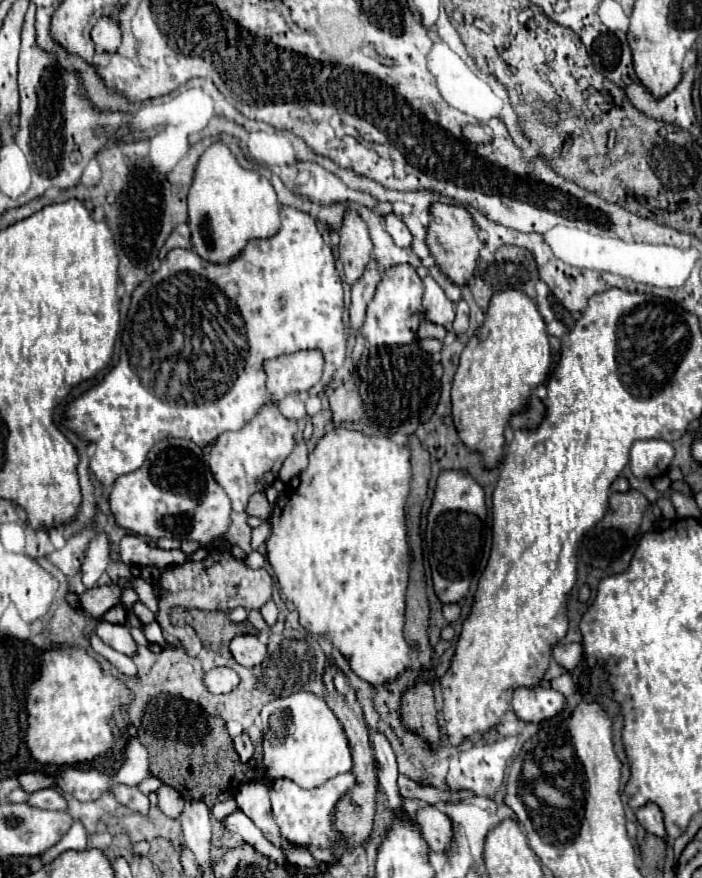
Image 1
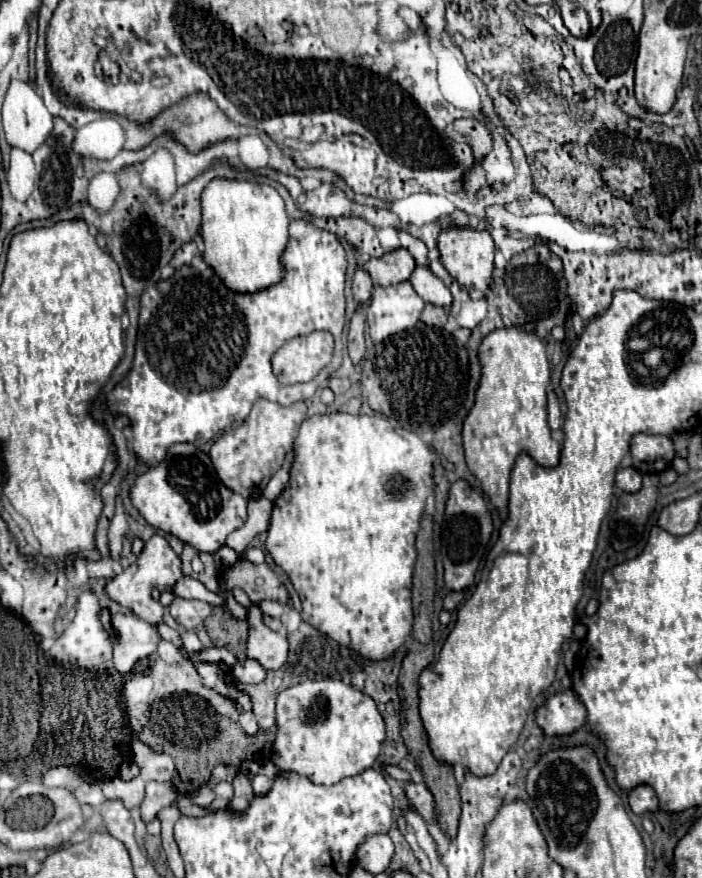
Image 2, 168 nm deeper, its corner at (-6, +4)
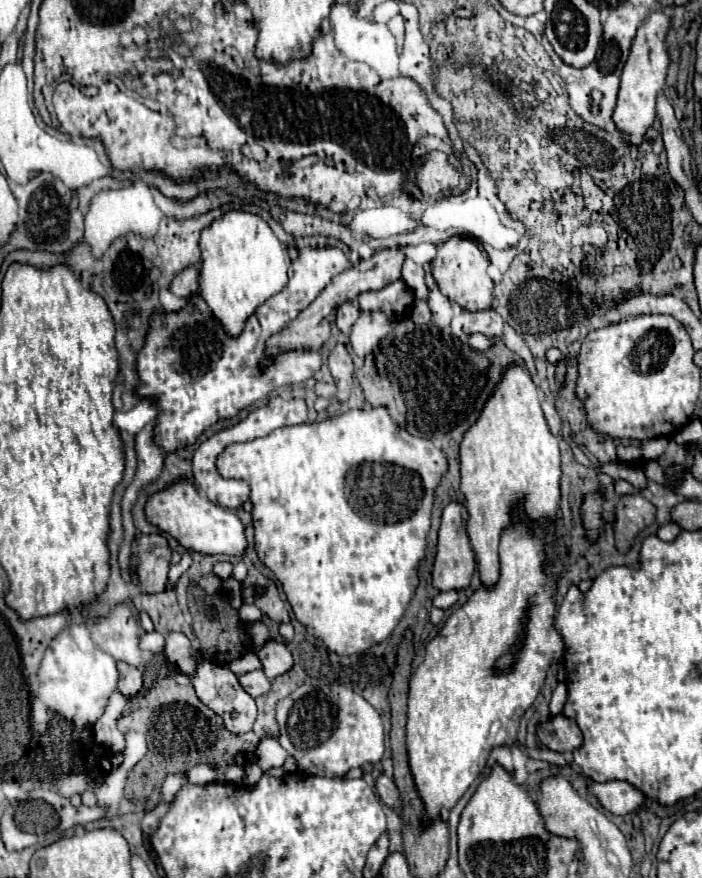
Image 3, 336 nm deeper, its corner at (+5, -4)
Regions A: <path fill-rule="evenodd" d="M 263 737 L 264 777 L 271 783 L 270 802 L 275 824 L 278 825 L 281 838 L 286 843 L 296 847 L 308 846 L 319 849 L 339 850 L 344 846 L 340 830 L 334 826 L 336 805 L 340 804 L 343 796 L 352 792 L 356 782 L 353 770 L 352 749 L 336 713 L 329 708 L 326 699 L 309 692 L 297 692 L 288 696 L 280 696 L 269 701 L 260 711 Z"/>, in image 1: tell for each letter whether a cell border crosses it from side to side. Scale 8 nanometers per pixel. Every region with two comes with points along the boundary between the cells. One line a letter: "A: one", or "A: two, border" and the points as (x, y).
A: two, border (351, 772), (336, 774), (319, 786), (308, 789), (288, 778), (276, 778), (271, 783)

